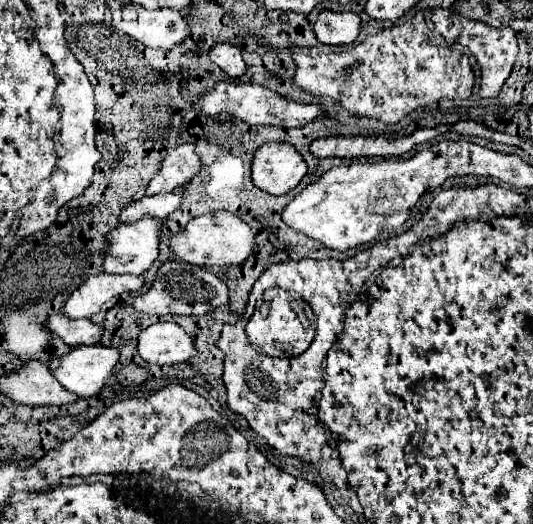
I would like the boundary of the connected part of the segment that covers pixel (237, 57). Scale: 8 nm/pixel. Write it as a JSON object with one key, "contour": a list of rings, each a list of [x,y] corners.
{"contour":[[[218,43],[210,51],[210,59],[232,79],[238,79],[246,73],[246,63],[242,59],[242,51],[228,43]]]}

